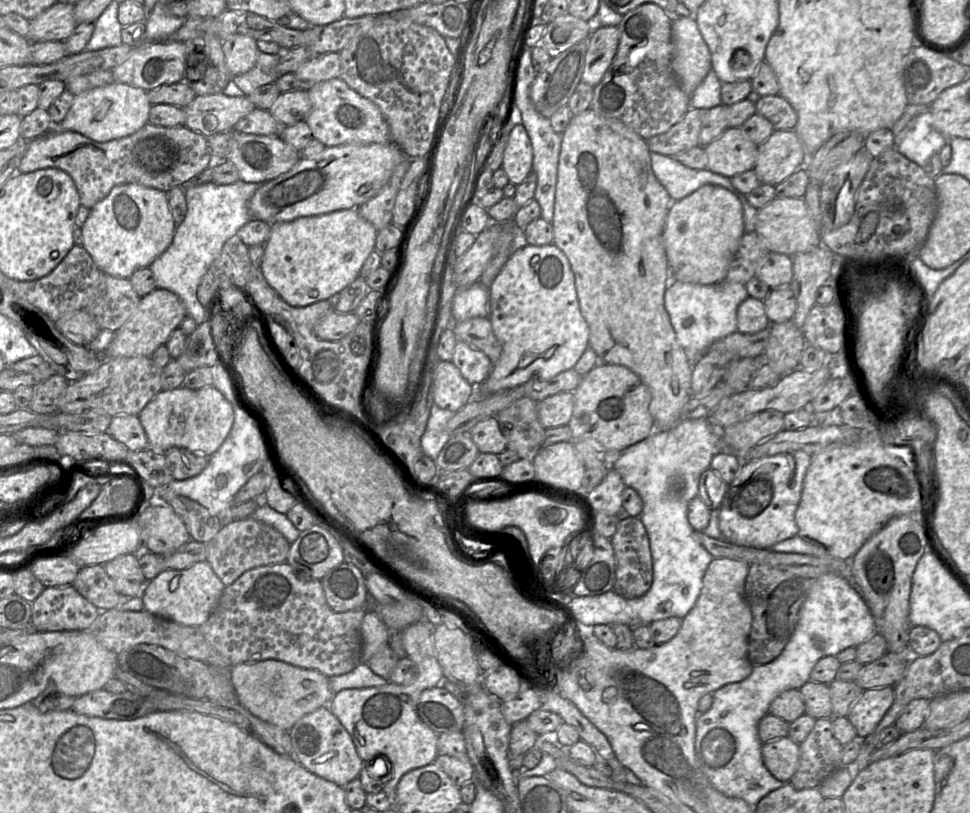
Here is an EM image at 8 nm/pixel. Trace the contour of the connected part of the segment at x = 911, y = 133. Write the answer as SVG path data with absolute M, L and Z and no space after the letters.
M929 111L918 115L896 137L896 149L910 161L923 167L949 140L934 127Z

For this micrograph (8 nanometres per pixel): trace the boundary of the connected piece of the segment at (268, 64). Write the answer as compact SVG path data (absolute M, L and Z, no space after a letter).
M258 50L257 61L253 68L244 74L234 76L232 80L243 95L248 96L258 87L273 83L281 76L277 72L278 60L279 55Z

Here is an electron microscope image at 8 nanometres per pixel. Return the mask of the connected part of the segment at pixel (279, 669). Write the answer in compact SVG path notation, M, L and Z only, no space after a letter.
M276 659L231 666L229 678L243 707L262 721L284 730L290 730L300 718L314 710L329 706L335 695L329 687L328 677L323 673Z

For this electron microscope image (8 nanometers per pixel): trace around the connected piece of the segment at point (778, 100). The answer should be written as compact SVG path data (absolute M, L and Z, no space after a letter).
M781 95L762 96L755 105L756 113L766 117L775 130L794 130L798 115Z

